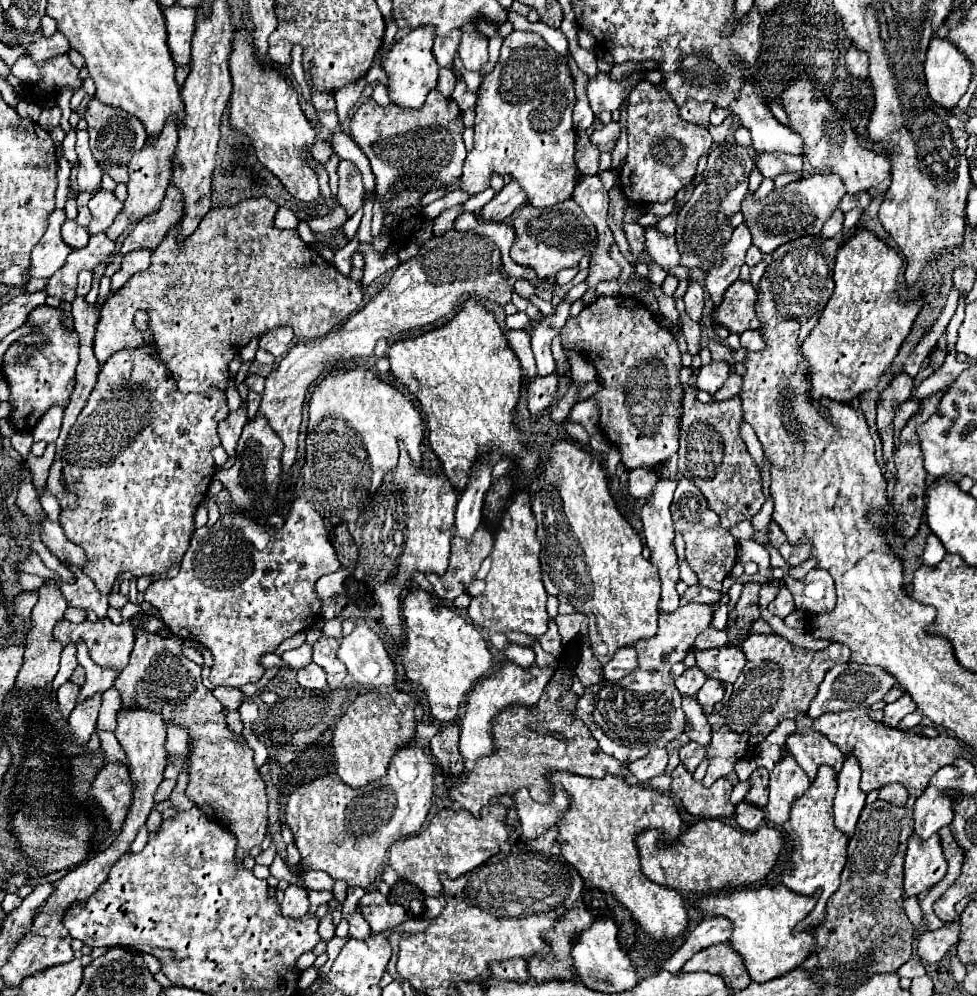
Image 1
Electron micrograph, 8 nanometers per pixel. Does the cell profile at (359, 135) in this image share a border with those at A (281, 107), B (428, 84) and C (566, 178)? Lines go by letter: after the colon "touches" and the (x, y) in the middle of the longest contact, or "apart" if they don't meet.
A: apart
B: touches (414, 107)
C: touches (462, 167)

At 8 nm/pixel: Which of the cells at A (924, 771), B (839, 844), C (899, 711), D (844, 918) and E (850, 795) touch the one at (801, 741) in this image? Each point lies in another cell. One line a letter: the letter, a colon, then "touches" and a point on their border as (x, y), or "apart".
A: touches (827, 737)
B: touches (827, 765)
C: apart
D: apart
E: touches (842, 764)

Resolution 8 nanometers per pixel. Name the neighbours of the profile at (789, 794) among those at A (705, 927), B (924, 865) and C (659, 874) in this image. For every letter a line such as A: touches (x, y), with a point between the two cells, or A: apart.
A: apart
B: apart
C: touches (773, 825)

